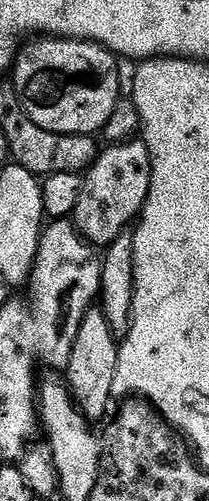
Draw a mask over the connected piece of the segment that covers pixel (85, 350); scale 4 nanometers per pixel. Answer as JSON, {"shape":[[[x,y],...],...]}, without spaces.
{"shape":[[[90,308],[89,312],[83,315],[83,323],[79,323],[79,335],[75,339],[75,347],[71,347],[69,365],[63,370],[63,377],[73,395],[73,400],[90,422],[97,423],[109,409],[109,401],[111,402],[113,397],[118,348],[118,338],[111,331],[100,308]]]}

